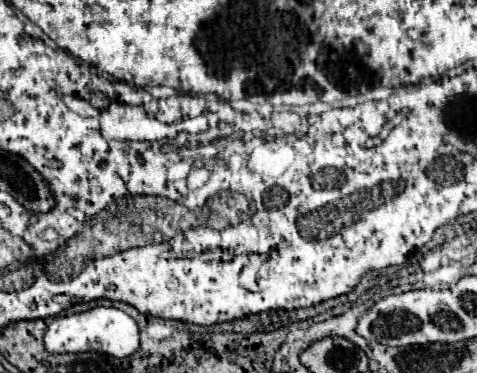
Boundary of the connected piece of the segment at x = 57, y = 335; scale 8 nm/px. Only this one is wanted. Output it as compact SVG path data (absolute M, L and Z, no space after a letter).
M94 307L84 313L56 317L44 335L46 349L50 353L86 353L98 351L112 357L130 357L140 347L140 331L136 321L116 307Z

